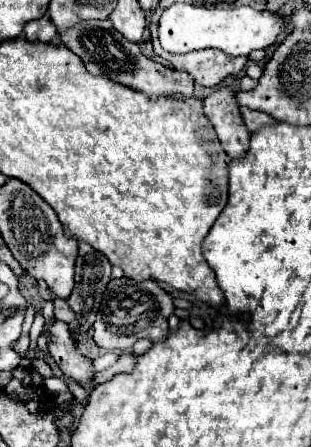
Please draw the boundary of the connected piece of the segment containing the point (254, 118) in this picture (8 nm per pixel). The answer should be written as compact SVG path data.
M242 107L242 115L244 115L244 121L246 121L246 127L254 133L256 129L260 129L262 125L274 125L276 121L266 115L266 113L260 113L260 111L252 111L252 109L246 109Z

